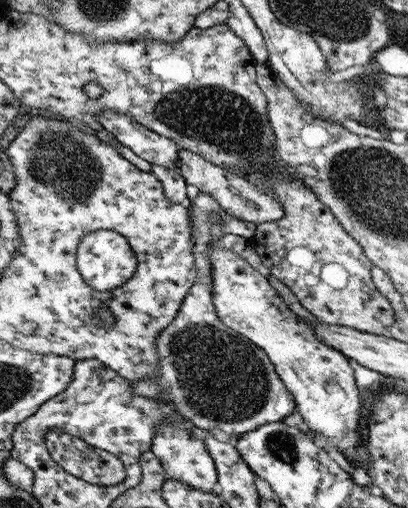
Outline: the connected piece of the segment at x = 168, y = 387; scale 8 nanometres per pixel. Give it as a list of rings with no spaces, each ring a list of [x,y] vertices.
[[[195,283],[190,292],[186,294],[181,309],[178,310],[174,322],[164,329],[157,340],[160,361],[160,374],[152,380],[131,380],[132,387],[138,395],[155,399],[178,410],[195,428],[206,433],[209,429],[219,428],[226,432],[231,440],[235,440],[238,434],[249,433],[258,426],[283,421],[289,416],[297,403],[294,395],[284,382],[282,377],[273,370],[270,357],[262,347],[252,343],[244,335],[228,328],[218,317],[218,311],[214,310],[213,291],[207,285]]]

